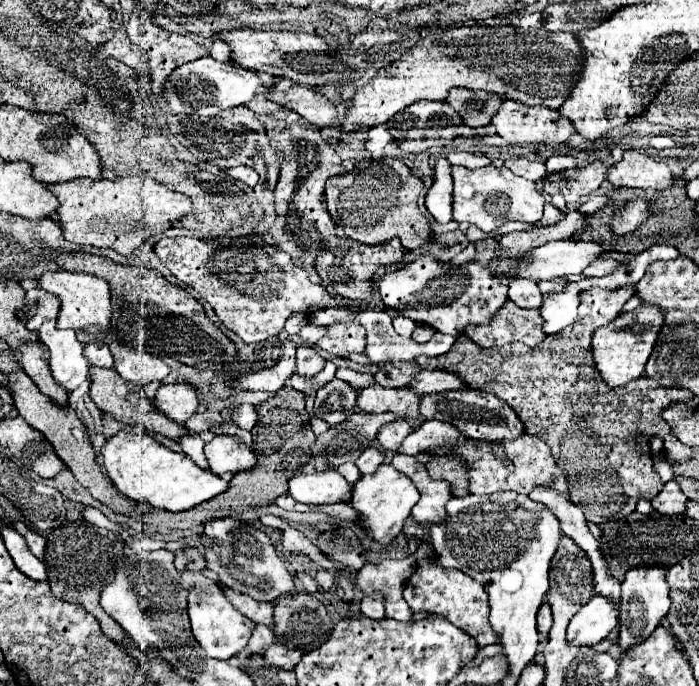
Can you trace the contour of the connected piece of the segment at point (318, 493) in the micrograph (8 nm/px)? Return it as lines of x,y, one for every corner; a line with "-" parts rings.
324,471
312,475
294,475
288,481
290,495
306,505
340,503
350,491
348,481
338,471

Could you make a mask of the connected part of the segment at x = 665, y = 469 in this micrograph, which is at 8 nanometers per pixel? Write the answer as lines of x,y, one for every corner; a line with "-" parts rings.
653,457
653,465
656,472
662,478
661,479
662,483
665,484
674,478
672,466
669,463
665,461
660,461
656,459
656,457

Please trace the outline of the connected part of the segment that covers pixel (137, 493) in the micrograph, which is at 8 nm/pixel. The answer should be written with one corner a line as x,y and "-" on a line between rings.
118,431
102,447
102,461
106,475
122,495
164,511
186,511
228,489
224,479
200,469
188,455
166,449
146,433

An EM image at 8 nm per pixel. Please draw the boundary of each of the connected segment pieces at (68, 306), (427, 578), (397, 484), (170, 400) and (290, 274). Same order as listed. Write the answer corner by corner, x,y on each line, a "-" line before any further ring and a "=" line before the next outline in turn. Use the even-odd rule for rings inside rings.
48,271
36,279
36,287
54,293
60,299
60,313
56,317
56,327
74,329
80,343
88,345
94,341
94,333
104,333
108,329
112,319
112,309
110,309
110,287
104,279
94,277
90,273
-
88,327
96,327
96,329
88,329
=
424,558
418,563
414,575
408,579
408,583
404,587
404,599
414,613
426,611
426,613
444,615
452,625
456,625
462,631
466,631
468,635
472,635
476,639
478,647
496,643
496,635
488,623
490,605
488,605
488,595
486,595
484,587
458,569
444,569
438,563
438,559
=
384,463
380,465
380,469
374,475
364,475
360,477
360,481
354,485
354,495
352,495
352,507
356,509
356,513
360,515
360,527
366,529
366,535
378,543
380,547
388,547
396,541
396,537
402,531
402,525
406,521
406,517
410,515
412,507
416,505
420,493
414,487
414,483
402,475
400,471
396,471
392,465
=
174,383
174,385
162,385
158,389
152,405
156,411
164,413
168,419
186,427
186,421
198,409
198,401
200,399
198,399
196,389
192,385
=
182,235
182,237
160,239
154,245
154,253
160,257
164,267
176,279
186,283
188,287
194,287
194,291
200,293
200,297
210,303
210,307
218,315
220,323
226,325
230,331
234,331
244,343
260,343
260,341
266,341
268,337
280,335
282,329
284,329
284,323
288,321
288,317
292,313
304,313
304,315
310,317
316,311
330,309
330,307
348,309
344,299
336,299
324,287
312,283
308,279
306,269
300,267
298,263
294,263
288,253
278,251
272,245
266,245
266,243
256,245
256,243
246,241
246,249
242,249
238,239
230,239
230,237
220,237
218,235
212,241
212,239
200,239
200,237
194,237
194,235

